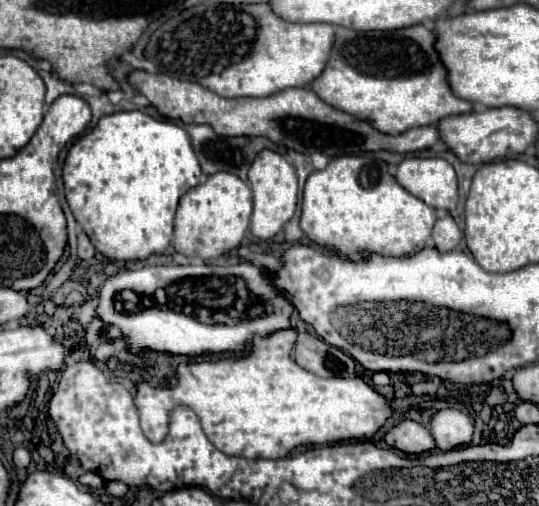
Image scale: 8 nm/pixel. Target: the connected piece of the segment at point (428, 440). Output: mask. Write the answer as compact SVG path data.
M401 420L385 434L385 442L391 448L403 450L407 454L421 454L435 448L435 440L431 432L415 420Z

